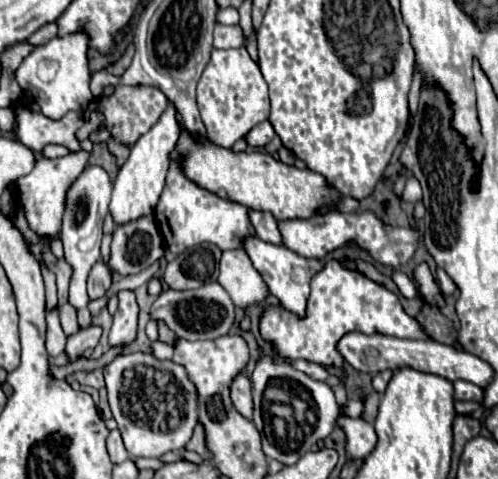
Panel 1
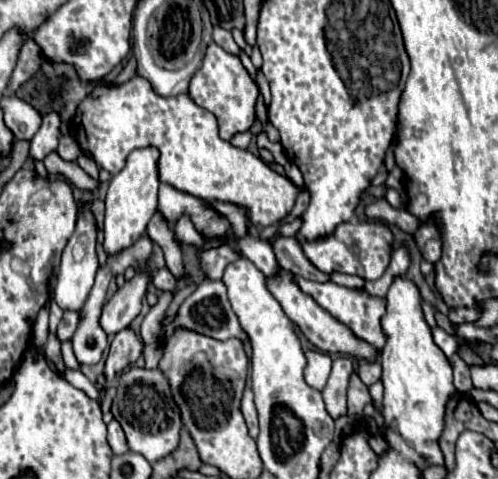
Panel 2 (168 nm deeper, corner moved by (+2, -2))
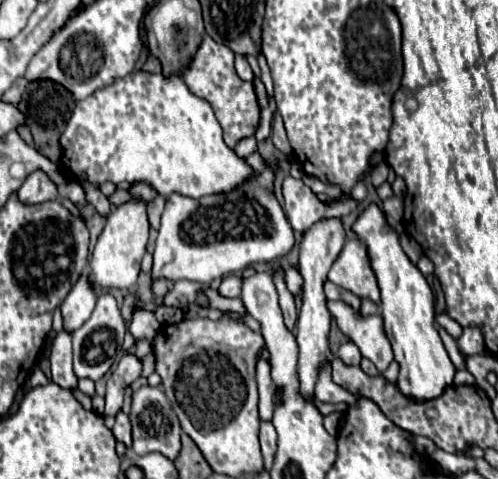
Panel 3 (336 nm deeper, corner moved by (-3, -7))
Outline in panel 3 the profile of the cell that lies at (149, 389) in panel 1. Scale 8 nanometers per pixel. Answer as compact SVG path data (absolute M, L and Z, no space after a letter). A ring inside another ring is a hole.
M142 385L132 393L132 409L130 409L130 423L132 423L132 439L134 439L134 453L148 455L152 451L162 453L170 461L174 461L180 453L180 421L172 411L172 405L162 391L162 387Z

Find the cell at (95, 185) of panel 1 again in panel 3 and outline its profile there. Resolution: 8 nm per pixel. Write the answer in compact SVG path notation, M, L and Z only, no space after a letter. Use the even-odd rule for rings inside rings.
M80 275L80 279L74 283L66 299L62 301L62 317L64 317L64 329L76 331L84 325L84 321L92 315L96 305L96 289L90 283L88 275Z

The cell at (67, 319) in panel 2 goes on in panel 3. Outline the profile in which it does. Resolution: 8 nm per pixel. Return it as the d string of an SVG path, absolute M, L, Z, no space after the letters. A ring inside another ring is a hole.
M62 329L52 341L52 381L64 389L76 387L76 375L72 369L72 333Z

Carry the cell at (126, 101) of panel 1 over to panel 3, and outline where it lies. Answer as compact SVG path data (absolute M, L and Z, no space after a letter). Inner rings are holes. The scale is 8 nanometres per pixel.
M130 73L124 79L118 79L112 87L94 91L88 99L78 101L60 143L64 147L62 165L68 169L68 175L76 181L86 175L94 185L102 181L144 181L164 197L180 193L184 197L198 199L204 195L234 191L254 177L254 169L246 163L246 159L238 157L224 143L222 127L210 103L192 95L180 77L164 79L160 73Z

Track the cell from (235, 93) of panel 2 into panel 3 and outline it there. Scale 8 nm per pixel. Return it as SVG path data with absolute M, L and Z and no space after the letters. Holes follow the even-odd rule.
M206 35L184 75L184 83L194 95L198 95L200 99L212 105L216 119L224 129L224 141L228 147L234 149L240 139L254 135L260 119L260 107L252 83L246 83L238 77L234 69L234 53L230 51L230 47L224 47Z

